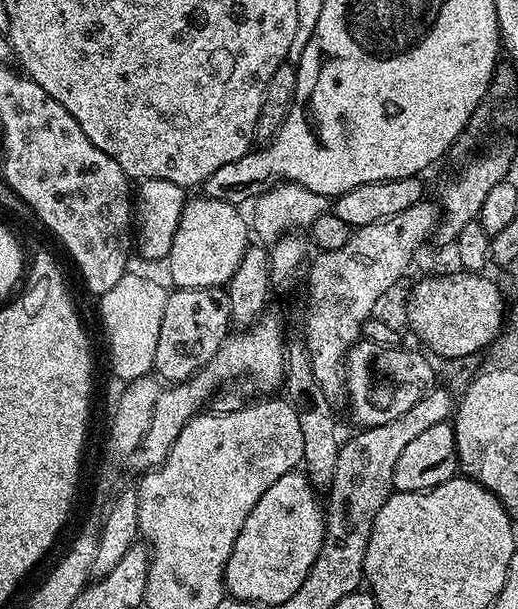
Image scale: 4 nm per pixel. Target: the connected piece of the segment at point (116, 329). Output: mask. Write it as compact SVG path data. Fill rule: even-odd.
M127 273L119 284L115 284L115 288L111 288L111 292L100 295L101 322L105 325L105 338L109 341L109 366L115 377L122 378L122 383L144 378L153 370L159 327L163 321L163 308L167 308L168 295L168 289Z

